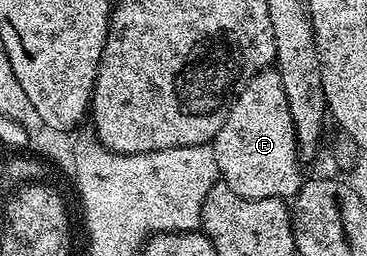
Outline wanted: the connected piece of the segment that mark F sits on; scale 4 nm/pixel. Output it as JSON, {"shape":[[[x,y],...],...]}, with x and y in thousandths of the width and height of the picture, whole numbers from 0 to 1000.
{"shape":[[[755,270],[711,273],[646,363],[619,469],[608,469],[608,500],[597,500],[575,566],[599,707],[613,711],[629,750],[695,781],[787,781],[801,770],[826,707],[823,621],[809,578],[793,422],[782,422],[782,359],[771,359],[771,313]]]}

